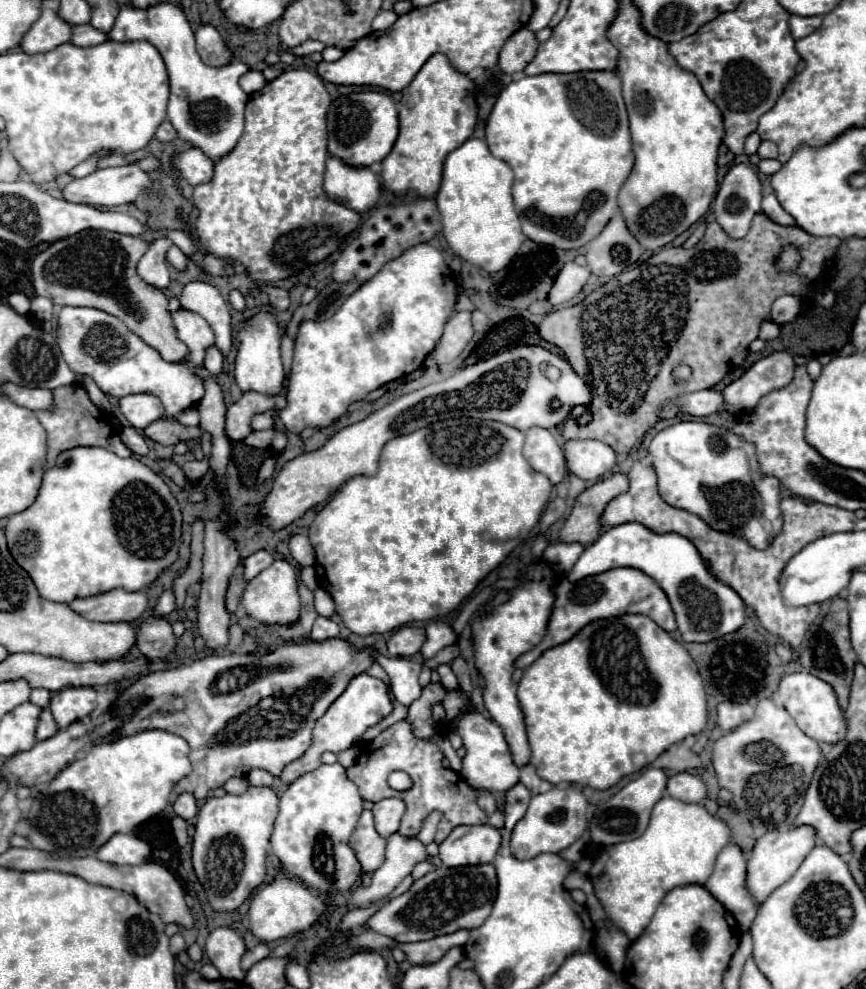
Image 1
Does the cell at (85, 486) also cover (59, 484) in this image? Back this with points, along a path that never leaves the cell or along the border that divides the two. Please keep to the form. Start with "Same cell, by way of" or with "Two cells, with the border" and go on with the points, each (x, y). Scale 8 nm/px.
Same cell, by way of (74, 489)

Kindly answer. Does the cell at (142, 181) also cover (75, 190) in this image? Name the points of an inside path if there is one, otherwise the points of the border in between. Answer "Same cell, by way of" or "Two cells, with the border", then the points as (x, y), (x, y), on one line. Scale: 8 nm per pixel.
Same cell, by way of (123, 186)

